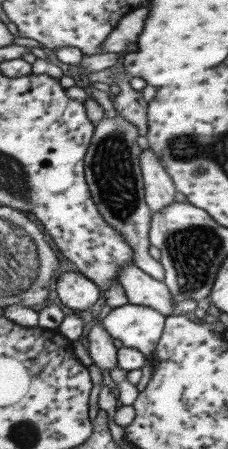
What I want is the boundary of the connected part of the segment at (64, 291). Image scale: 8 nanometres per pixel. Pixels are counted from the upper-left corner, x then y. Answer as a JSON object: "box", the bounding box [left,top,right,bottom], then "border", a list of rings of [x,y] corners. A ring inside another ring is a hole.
{"box":[56,271,101,310],"border":[[[73,271],[62,272],[56,279],[56,294],[62,306],[75,310],[92,308],[101,292],[89,278]]]}

